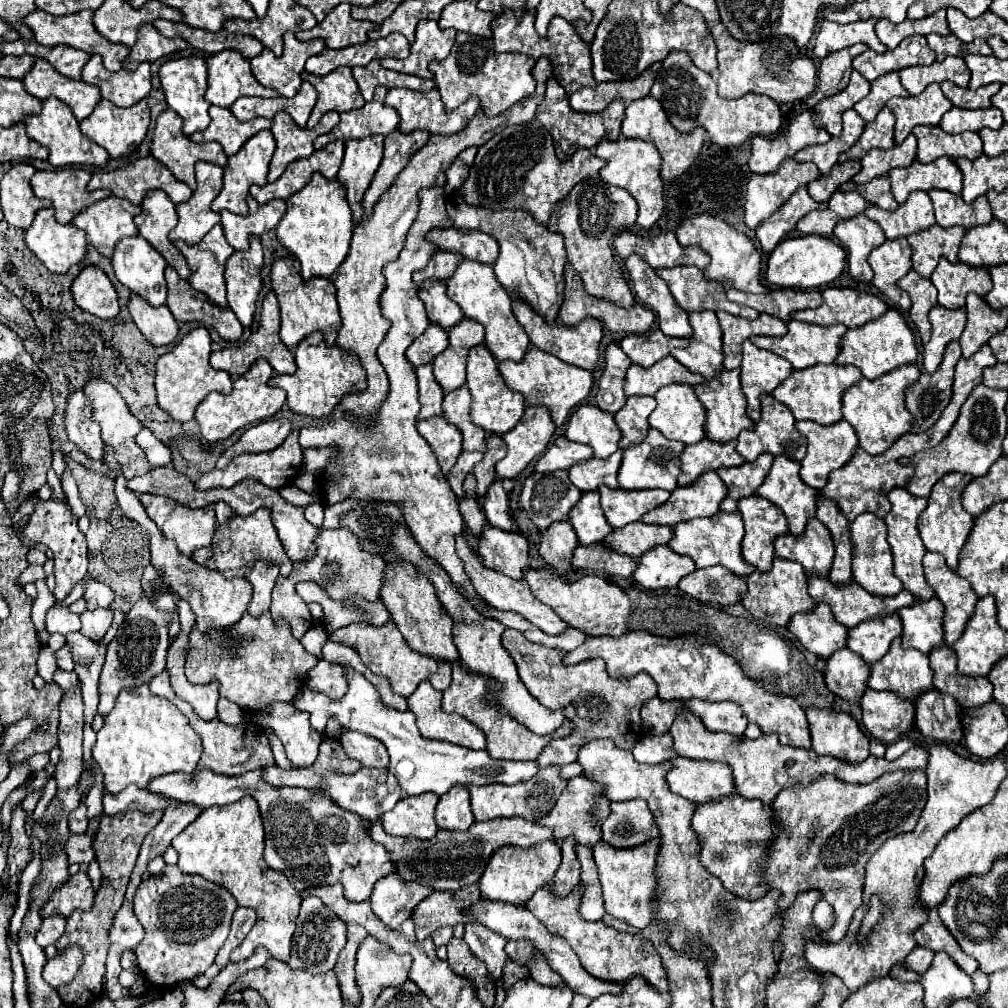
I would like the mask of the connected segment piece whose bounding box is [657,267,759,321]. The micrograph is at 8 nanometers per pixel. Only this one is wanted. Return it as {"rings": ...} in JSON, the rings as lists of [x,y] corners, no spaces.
{"rings":[[[673,267],[673,269],[657,269],[657,275],[667,283],[673,299],[687,313],[691,311],[727,311],[731,315],[743,319],[757,319],[759,313],[751,307],[731,303],[725,297],[725,287],[717,281],[707,281],[703,271],[697,267]]]}

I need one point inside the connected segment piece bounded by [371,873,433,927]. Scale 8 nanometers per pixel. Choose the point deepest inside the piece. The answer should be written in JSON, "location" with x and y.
{"location":[393,900]}

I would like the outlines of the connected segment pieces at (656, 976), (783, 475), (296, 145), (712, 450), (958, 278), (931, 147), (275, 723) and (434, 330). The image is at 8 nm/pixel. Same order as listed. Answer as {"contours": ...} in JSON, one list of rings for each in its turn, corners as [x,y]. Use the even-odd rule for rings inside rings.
{"contours":[[[[581,885],[563,899],[555,897],[551,891],[547,891],[543,887],[541,891],[535,891],[533,899],[529,899],[529,903],[525,903],[525,907],[549,929],[549,933],[555,933],[555,935],[561,935],[567,939],[567,943],[577,953],[583,969],[589,975],[603,979],[603,981],[613,981],[613,983],[621,983],[633,975],[641,975],[657,991],[665,993],[667,991],[667,979],[665,979],[667,975],[665,975],[665,969],[661,965],[661,959],[659,959],[653,943],[649,943],[641,935],[631,935],[631,933],[623,933],[613,927],[607,927],[601,921],[581,919],[577,915],[579,901],[581,901]],[[603,975],[609,975],[609,977],[603,977]]],[[[783,455],[775,457],[757,495],[783,509],[793,535],[803,535],[809,519],[813,519],[817,511],[817,489],[805,485],[799,477],[799,463]]],[[[285,111],[275,115],[271,131],[273,131],[273,137],[277,141],[277,149],[275,149],[273,159],[271,159],[271,169],[269,169],[267,181],[269,183],[277,181],[281,177],[281,173],[285,171],[285,167],[289,163],[293,163],[295,159],[309,157],[313,153],[313,141],[319,135],[333,131],[337,127],[337,123],[339,123],[339,113],[337,111],[325,113],[321,117],[321,121],[317,123],[317,127],[313,127],[313,129],[297,127],[295,121]]],[[[703,439],[697,445],[687,445],[685,453],[681,455],[683,473],[679,477],[679,485],[687,487],[695,483],[703,473],[717,471],[723,467],[739,467],[745,459],[735,451],[735,441],[731,443],[713,443]]],[[[941,259],[941,263],[935,267],[931,283],[937,287],[939,305],[945,309],[961,309],[965,307],[965,297],[969,293],[985,297],[993,287],[985,269],[981,271],[979,267],[967,267],[963,263],[953,265],[947,259]]],[[[919,125],[913,129],[913,135],[919,141],[917,161],[921,163],[935,161],[943,155],[947,155],[953,161],[957,161],[959,157],[977,159],[983,155],[983,143],[981,143],[979,133],[965,131],[961,135],[947,135],[939,127]]],[[[271,703],[257,715],[259,723],[281,739],[293,767],[309,767],[317,759],[323,735],[313,731],[305,711],[297,711],[291,703]]],[[[431,323],[425,329],[425,333],[411,343],[405,357],[413,367],[419,367],[419,365],[431,363],[435,359],[435,355],[445,351],[445,347],[447,347],[447,331],[443,331],[439,325]]]]}

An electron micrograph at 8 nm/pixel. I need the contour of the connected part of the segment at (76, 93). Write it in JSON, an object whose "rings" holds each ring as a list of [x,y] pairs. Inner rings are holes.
{"rings":[[[37,59],[33,69],[23,77],[23,85],[25,91],[29,91],[33,97],[41,101],[49,99],[51,95],[61,99],[65,105],[71,107],[79,121],[87,119],[87,115],[101,101],[101,93],[97,91],[97,87],[85,81],[73,81],[69,77],[63,77],[41,59]]]}

